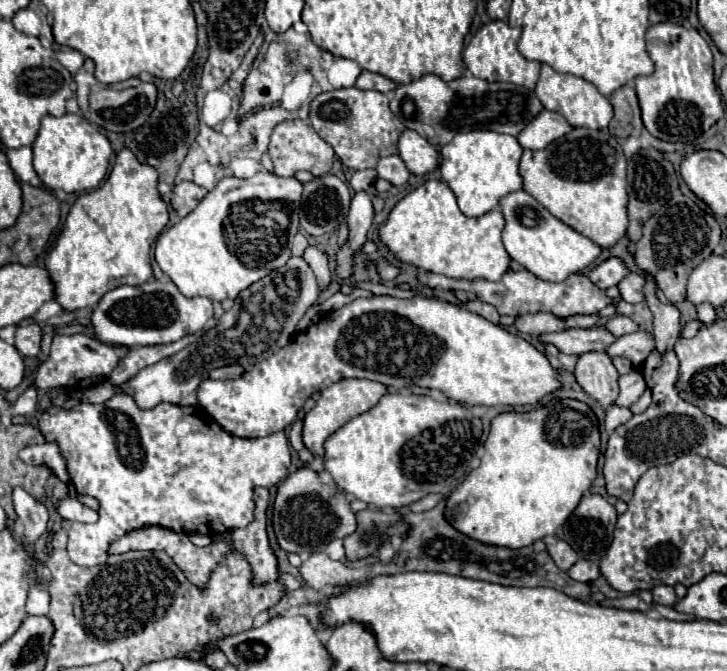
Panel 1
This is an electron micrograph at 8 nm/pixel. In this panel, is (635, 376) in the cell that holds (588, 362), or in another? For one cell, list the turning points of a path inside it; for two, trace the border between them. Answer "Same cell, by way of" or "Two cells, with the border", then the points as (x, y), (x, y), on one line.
Two cells, with the border (615, 404), (615, 401), (619, 396), (618, 378), (620, 376)

